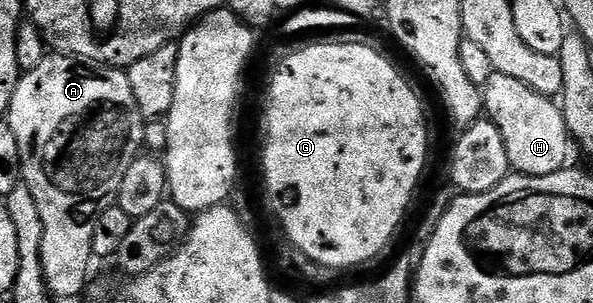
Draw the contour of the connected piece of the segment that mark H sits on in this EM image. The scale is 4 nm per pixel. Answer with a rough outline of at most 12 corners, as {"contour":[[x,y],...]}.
{"contour":[[506,74],[482,85],[509,169],[569,163],[563,107]]}

